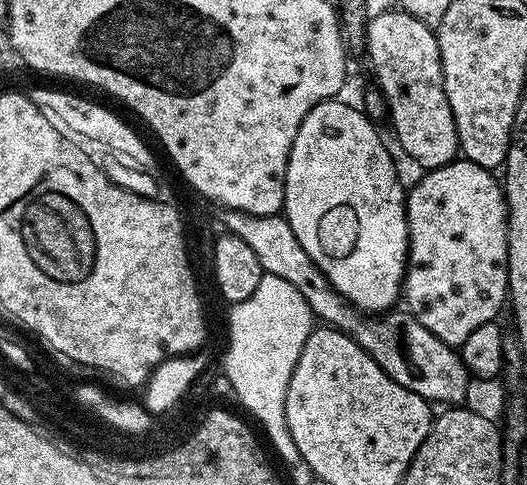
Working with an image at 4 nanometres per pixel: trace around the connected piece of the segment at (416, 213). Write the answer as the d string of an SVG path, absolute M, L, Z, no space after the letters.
M456 158L451 161L451 163L441 166L440 168L432 168L430 170L424 171L422 173L423 177L416 182L415 185L410 185L409 191L407 192L407 273L403 276L403 286L401 289L402 299L405 301L407 299L407 304L405 304L406 311L410 312L412 315L419 320L421 326L425 326L429 333L436 335L437 338L443 343L450 344L452 346L458 346L465 342L465 338L469 338L469 334L473 334L473 330L477 330L477 326L485 326L486 324L492 323L496 319L495 315L499 311L504 311L507 301L507 247L505 246L505 226L507 225L507 207L503 201L503 189L501 187L500 181L497 179L496 173L489 168L482 168L477 166L472 160L464 160L462 158Z

